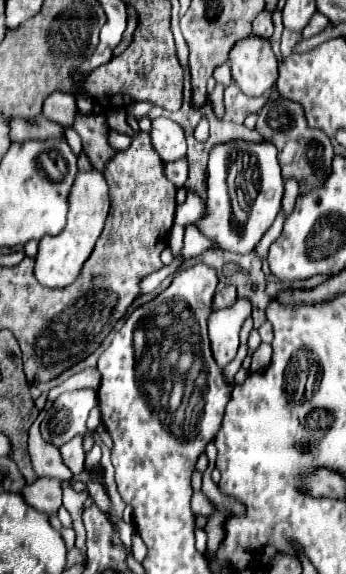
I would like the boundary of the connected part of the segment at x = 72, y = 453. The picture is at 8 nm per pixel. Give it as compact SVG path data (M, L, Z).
M75 437L73 441L69 441L67 445L63 445L59 449L65 465L73 471L73 475L79 475L85 471L85 453L81 449L81 441L83 441L83 437Z

